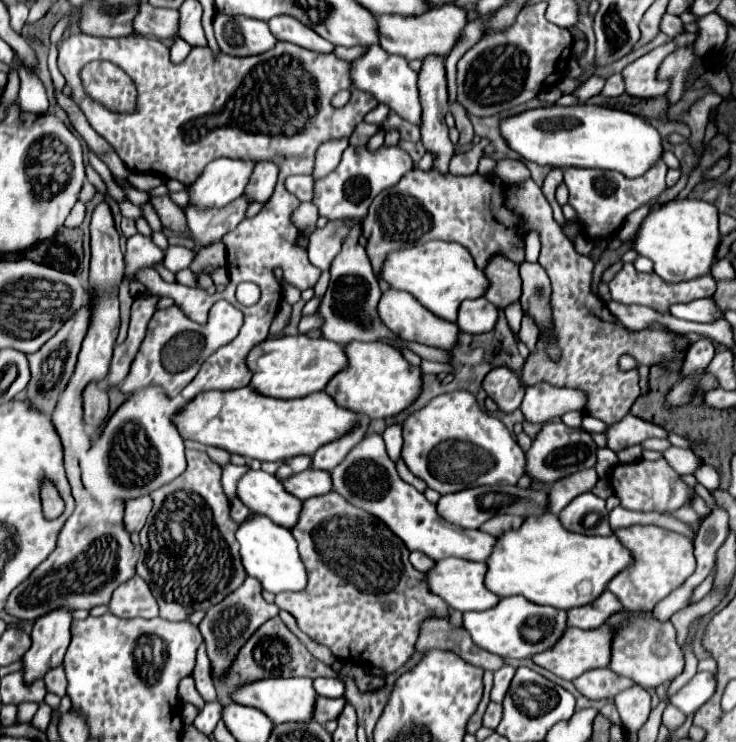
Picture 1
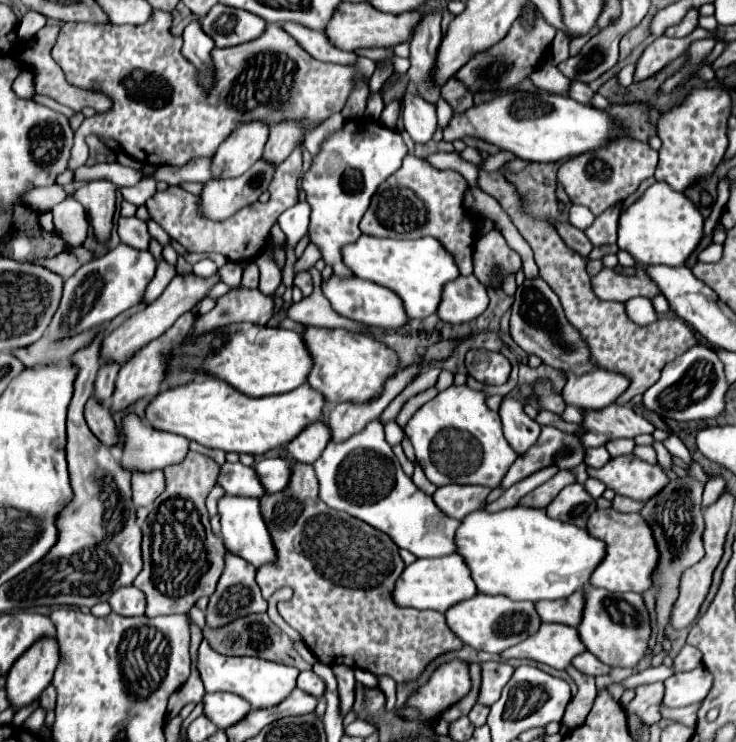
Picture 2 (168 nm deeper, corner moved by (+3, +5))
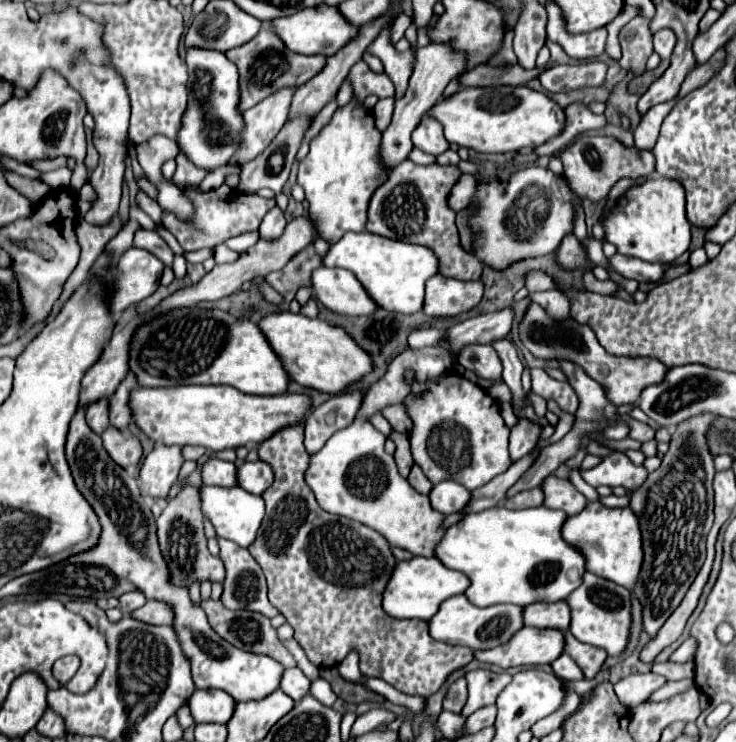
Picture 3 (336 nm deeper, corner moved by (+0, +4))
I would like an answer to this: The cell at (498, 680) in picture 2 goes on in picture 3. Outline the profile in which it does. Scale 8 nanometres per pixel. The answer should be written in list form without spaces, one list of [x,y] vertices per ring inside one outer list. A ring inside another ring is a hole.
[[[473,670],[467,672],[465,678],[469,688],[469,698],[463,710],[459,712],[461,716],[469,716],[483,706],[495,704],[501,690],[511,682],[511,676],[507,672],[491,672],[491,670]]]

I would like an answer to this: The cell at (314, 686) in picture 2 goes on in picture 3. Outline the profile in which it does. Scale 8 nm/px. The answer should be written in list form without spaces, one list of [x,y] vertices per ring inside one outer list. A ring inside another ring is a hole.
[[[287,668],[279,682],[279,688],[295,702],[299,702],[305,694],[309,694],[309,686],[311,686],[311,680],[299,668]]]

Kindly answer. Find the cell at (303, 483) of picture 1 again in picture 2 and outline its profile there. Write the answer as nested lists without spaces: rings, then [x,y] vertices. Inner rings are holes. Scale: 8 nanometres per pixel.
[[[264,459],[254,465],[266,493],[278,493],[284,491],[288,485],[288,477],[292,473],[292,465],[286,459]]]

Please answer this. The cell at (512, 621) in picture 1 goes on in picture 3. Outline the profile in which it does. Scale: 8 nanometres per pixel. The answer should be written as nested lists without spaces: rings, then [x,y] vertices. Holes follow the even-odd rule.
[[[463,594],[447,598],[439,612],[429,620],[429,632],[435,640],[445,644],[461,644],[471,650],[487,650],[505,644],[519,628],[523,628],[523,608],[515,604],[493,604],[493,606],[473,606]]]

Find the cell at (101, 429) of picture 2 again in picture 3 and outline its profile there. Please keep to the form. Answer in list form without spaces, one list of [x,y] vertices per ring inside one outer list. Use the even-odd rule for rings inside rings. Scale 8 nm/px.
[[[109,426],[107,432],[103,432],[103,448],[107,450],[107,454],[121,466],[121,468],[129,468],[129,466],[137,466],[141,460],[141,444],[135,436],[123,436],[117,428]]]

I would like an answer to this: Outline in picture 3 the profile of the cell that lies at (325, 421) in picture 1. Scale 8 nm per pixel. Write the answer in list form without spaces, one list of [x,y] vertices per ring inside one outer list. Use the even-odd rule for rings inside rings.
[[[171,386],[171,388],[133,388],[129,408],[133,420],[145,436],[165,446],[203,446],[211,452],[259,444],[277,430],[297,424],[309,410],[307,394],[251,396],[231,386]]]

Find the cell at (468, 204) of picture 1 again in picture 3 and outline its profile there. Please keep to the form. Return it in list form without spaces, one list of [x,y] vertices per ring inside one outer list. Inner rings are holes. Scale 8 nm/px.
[[[403,160],[389,172],[387,180],[379,186],[379,190],[373,192],[367,212],[367,230],[385,238],[431,248],[439,260],[439,274],[447,278],[479,280],[483,266],[475,256],[463,250],[455,226],[455,212],[447,206],[447,196],[459,176],[461,170],[457,166],[419,166],[411,160]]]

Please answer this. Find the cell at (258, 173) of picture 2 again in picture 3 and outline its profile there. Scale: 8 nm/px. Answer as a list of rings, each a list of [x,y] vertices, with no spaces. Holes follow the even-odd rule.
[[[285,124],[255,160],[243,164],[239,190],[247,194],[255,194],[261,188],[281,192],[309,126],[311,124]]]

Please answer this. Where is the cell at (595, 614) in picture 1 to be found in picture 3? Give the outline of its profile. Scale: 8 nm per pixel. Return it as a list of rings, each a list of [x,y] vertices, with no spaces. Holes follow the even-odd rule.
[[[563,600],[555,604],[529,604],[527,608],[523,608],[525,626],[567,630],[569,622],[571,622],[571,610]]]

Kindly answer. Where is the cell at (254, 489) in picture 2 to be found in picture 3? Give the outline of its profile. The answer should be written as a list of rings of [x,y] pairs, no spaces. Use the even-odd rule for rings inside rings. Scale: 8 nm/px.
[[[209,458],[201,466],[201,478],[203,478],[203,484],[231,488],[231,486],[237,486],[237,466],[233,462]]]

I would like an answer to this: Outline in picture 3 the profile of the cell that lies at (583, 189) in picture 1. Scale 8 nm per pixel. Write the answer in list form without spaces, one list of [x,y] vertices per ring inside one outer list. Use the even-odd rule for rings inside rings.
[[[579,134],[575,142],[561,152],[565,176],[571,180],[571,188],[579,192],[579,196],[589,198],[593,202],[605,198],[611,190],[611,186],[629,176],[629,178],[639,178],[639,176],[649,176],[655,172],[655,156],[649,150],[637,150],[637,148],[625,148],[619,140],[615,138],[601,138],[601,136],[585,136]]]

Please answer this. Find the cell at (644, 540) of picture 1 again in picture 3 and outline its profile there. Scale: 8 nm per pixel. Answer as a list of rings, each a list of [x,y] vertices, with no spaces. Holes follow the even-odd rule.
[[[587,502],[583,512],[569,516],[563,524],[561,536],[567,544],[585,556],[585,568],[601,578],[633,588],[641,570],[641,532],[631,508],[607,508],[601,502]]]

